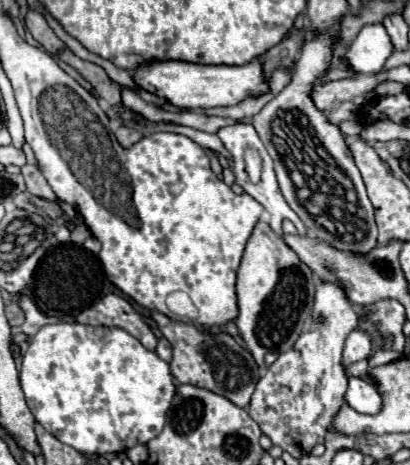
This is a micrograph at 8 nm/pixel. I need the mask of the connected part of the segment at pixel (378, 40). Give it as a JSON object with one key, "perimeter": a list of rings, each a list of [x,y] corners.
{"perimeter":[[[382,24],[367,25],[359,31],[349,51],[345,53],[349,65],[357,73],[375,73],[393,53],[393,45]]]}

